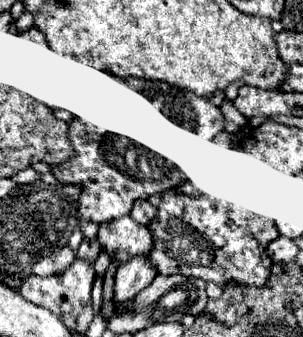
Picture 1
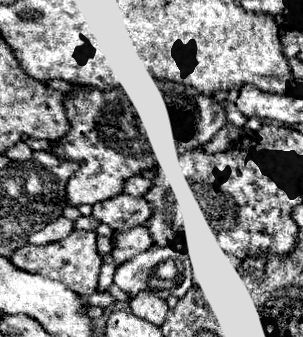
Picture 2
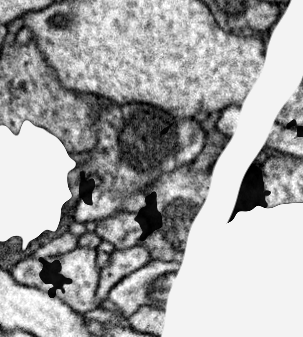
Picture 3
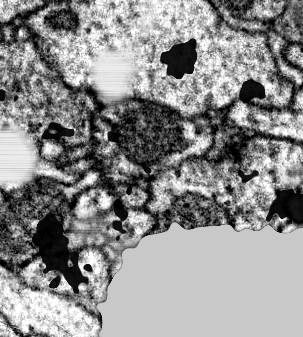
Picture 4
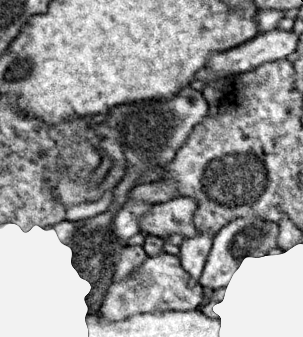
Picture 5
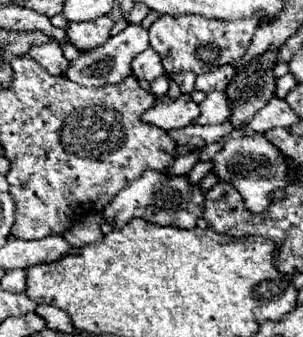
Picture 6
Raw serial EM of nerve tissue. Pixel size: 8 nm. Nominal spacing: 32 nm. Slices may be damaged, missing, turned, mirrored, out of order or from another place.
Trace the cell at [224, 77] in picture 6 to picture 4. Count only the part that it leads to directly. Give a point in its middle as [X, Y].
[73, 241]

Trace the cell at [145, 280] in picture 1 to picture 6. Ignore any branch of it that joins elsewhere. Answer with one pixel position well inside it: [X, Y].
[147, 65]

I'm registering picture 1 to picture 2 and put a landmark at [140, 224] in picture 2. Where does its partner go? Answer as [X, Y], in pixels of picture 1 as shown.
[139, 255]

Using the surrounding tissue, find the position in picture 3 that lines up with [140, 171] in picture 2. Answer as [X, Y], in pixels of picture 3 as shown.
[146, 187]

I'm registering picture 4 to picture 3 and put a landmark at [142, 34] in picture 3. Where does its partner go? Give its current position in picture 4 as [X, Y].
[144, 32]

